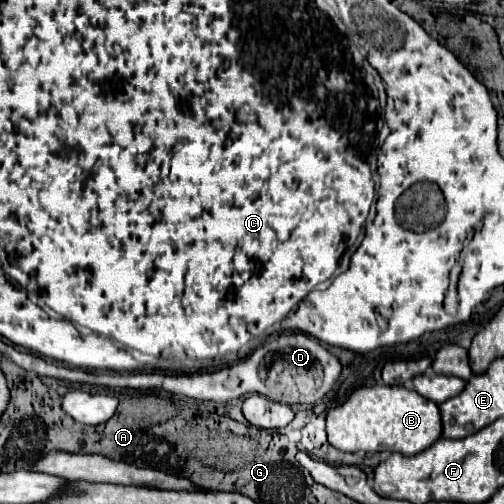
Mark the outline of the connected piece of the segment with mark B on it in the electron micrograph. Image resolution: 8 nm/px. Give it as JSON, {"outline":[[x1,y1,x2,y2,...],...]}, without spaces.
{"outline":[[372,385,354,389,342,405,330,409,326,431,330,445,340,451,398,451,402,455,418,455,440,439,442,423,438,405,416,391,401,385]]}

